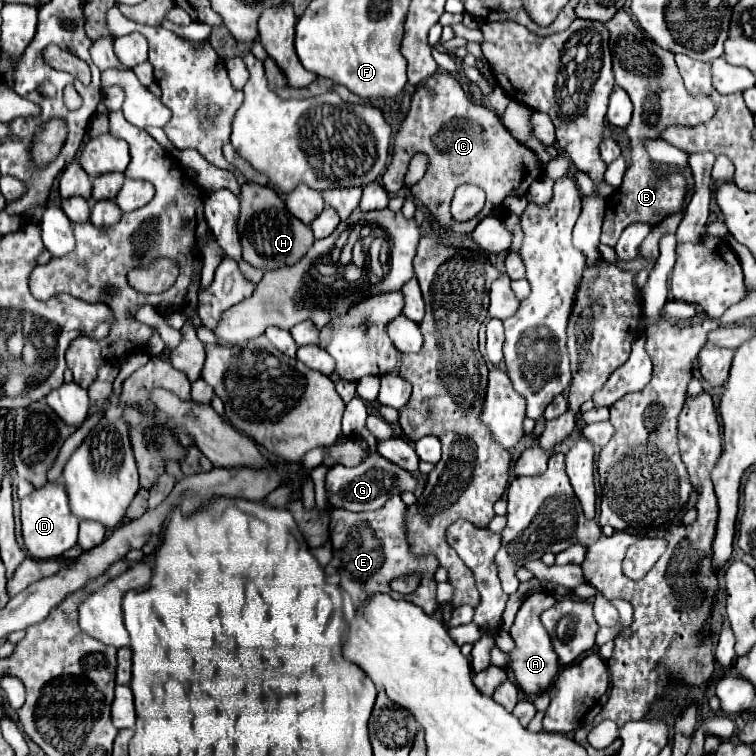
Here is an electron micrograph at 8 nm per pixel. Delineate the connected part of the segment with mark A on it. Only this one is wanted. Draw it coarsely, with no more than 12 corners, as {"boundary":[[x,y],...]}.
{"boundary":[[546,589],[516,613],[508,669],[528,697],[560,669],[540,613],[556,603]]}

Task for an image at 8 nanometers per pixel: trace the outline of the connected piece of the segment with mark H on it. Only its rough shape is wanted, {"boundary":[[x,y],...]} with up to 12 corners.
{"boundary":[[242,185],[244,261],[262,271],[298,263],[312,229],[272,187]]}

